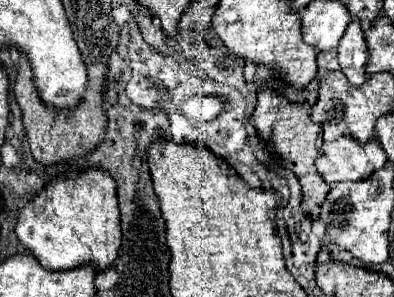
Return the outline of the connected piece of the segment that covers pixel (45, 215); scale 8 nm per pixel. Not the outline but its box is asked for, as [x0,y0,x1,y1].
[16,170,122,272]

